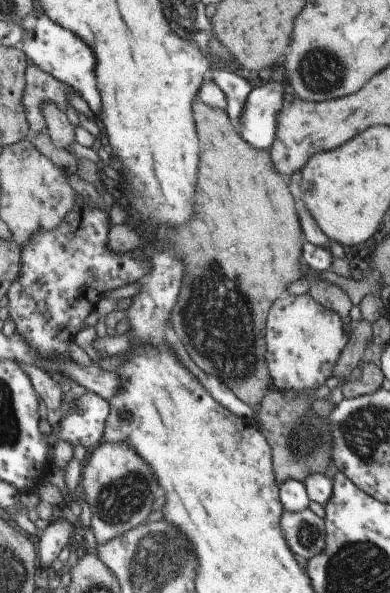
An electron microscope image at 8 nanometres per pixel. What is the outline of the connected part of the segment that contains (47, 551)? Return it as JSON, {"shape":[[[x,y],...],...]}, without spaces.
{"shape":[[[59,515],[41,530],[36,539],[37,553],[41,561],[41,574],[51,573],[51,563],[58,559],[60,551],[68,545],[74,535],[74,525]]]}

